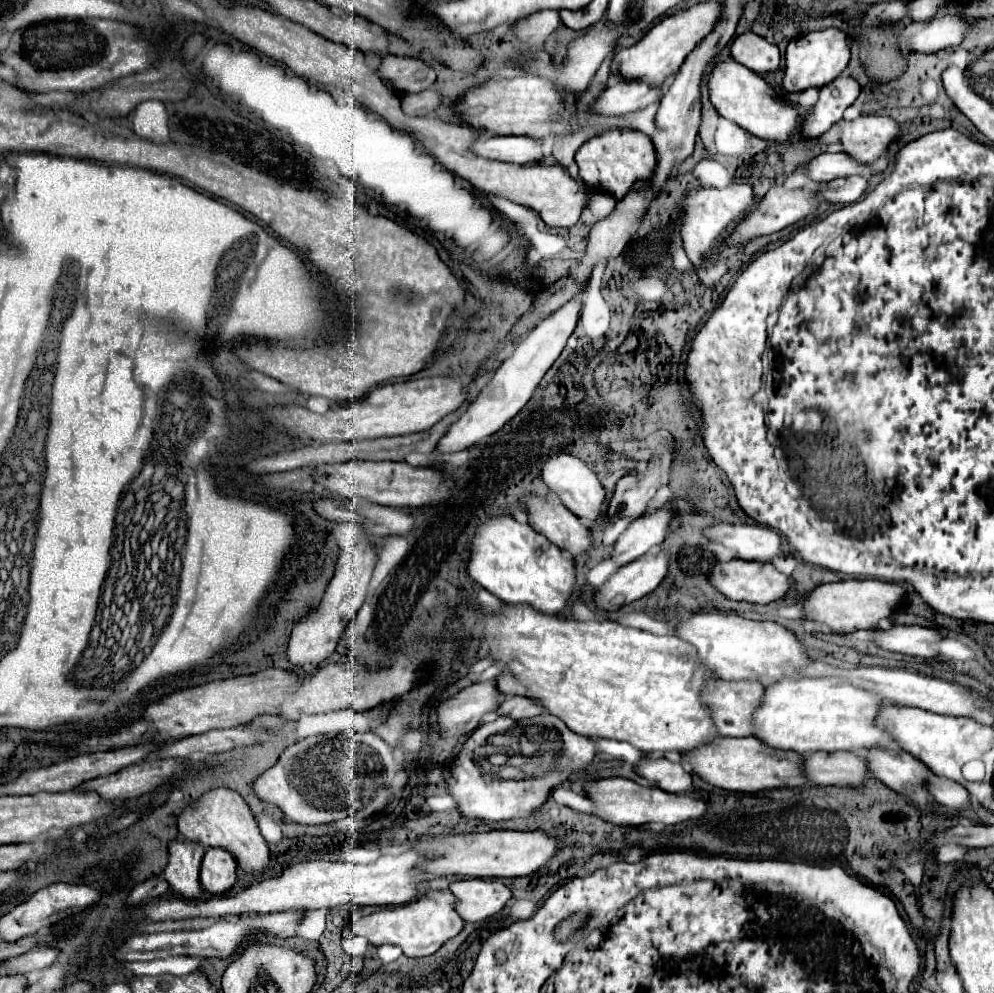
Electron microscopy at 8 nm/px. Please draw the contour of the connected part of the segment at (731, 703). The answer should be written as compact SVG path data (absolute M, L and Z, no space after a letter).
M711 678L705 684L703 690L703 702L711 708L711 716L715 720L715 726L721 736L733 736L733 738L743 738L743 736L753 736L755 726L753 726L753 714L757 706L761 706L761 694L763 686L759 682L727 682L721 678Z

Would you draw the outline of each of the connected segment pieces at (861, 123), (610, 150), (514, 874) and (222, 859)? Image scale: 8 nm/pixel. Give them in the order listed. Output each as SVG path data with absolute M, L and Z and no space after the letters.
M871 114L845 122L839 140L849 156L883 172L889 166L887 150L897 136L899 124L893 118Z
M609 130L591 138L579 148L575 160L583 182L589 188L611 194L615 200L625 198L625 194L629 194L635 184L641 188L649 186L657 168L657 154L651 138L643 132L633 130Z
M493 830L467 836L429 836L417 840L417 848L435 854L433 862L427 862L425 870L431 876L469 876L469 878L519 878L531 876L543 868L559 850L559 838L541 830L513 832Z
M213 848L213 850L205 852L199 876L201 876L203 888L209 894L219 896L233 888L233 884L237 880L237 864L227 850Z

